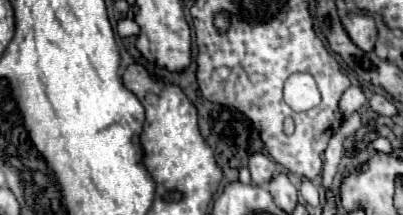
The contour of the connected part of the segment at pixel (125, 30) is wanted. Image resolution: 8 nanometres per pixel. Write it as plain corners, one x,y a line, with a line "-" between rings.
125,18
117,24
117,32
119,32
119,36
137,36
141,30
133,18

